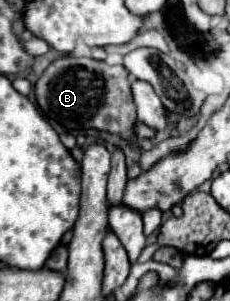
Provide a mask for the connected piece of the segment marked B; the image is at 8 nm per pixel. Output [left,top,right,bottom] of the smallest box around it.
[33,57,153,149]

